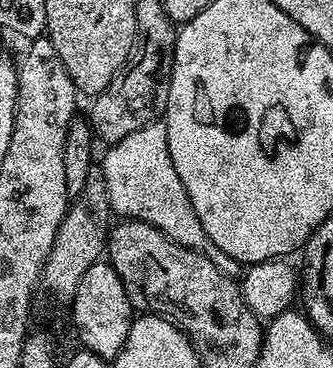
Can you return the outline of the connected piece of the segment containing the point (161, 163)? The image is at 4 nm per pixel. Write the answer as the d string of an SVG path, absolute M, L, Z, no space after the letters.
M157 119L146 127L138 127L138 131L130 131L126 139L111 142L105 149L108 150L104 153L104 162L99 162L98 167L104 176L112 213L117 218L152 225L174 243L206 255L206 259L210 259L210 263L227 277L237 276L237 261L230 259L226 251L214 247L202 223L198 223L198 215L194 215L186 187L182 187L178 171L174 171L174 159L170 159L168 127L163 120Z

